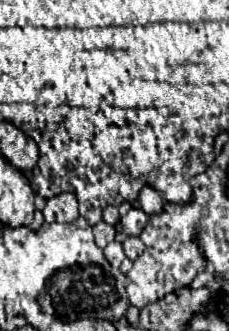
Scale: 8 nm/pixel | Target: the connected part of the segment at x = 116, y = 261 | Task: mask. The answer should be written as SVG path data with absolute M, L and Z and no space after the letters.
M112 241L112 243L104 249L104 255L106 255L106 259L108 259L108 263L110 263L112 267L120 267L120 263L126 259L126 255L124 255L124 251L122 251L122 243L118 243L118 241Z

